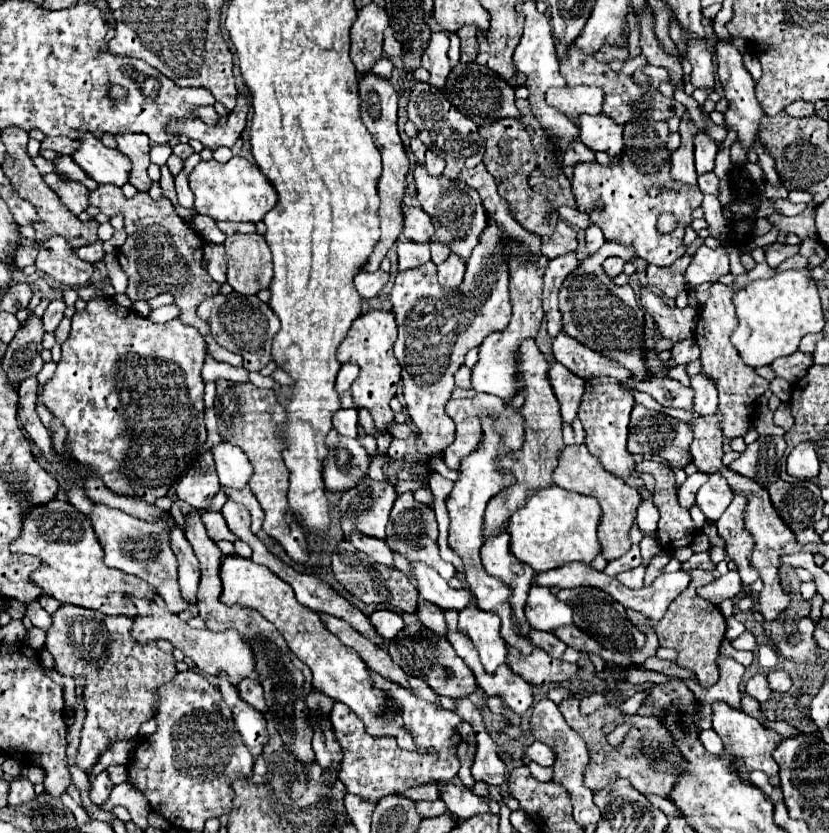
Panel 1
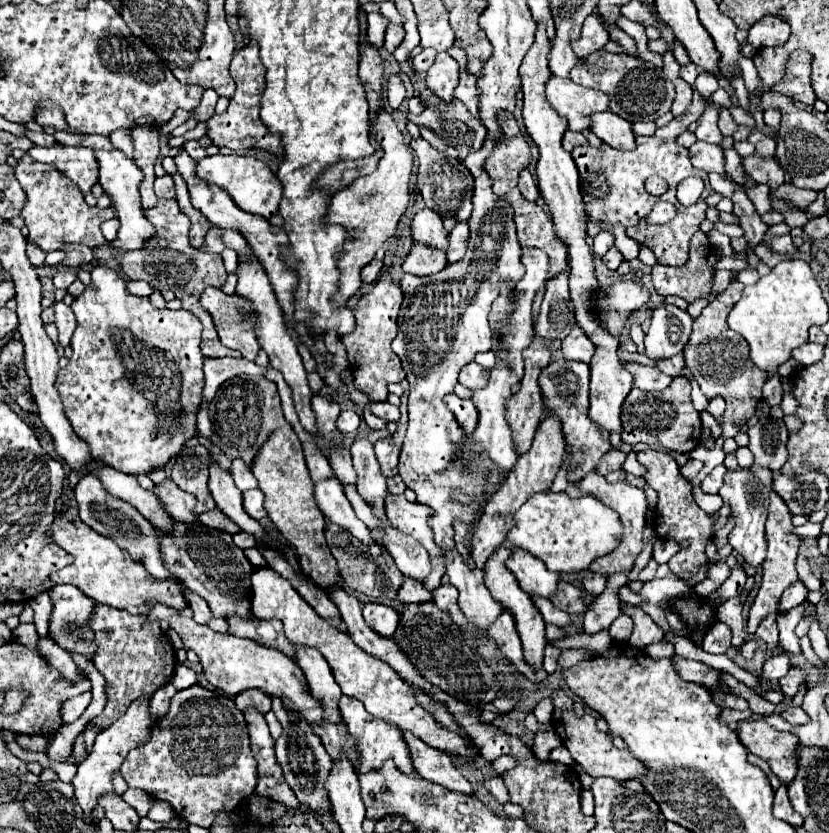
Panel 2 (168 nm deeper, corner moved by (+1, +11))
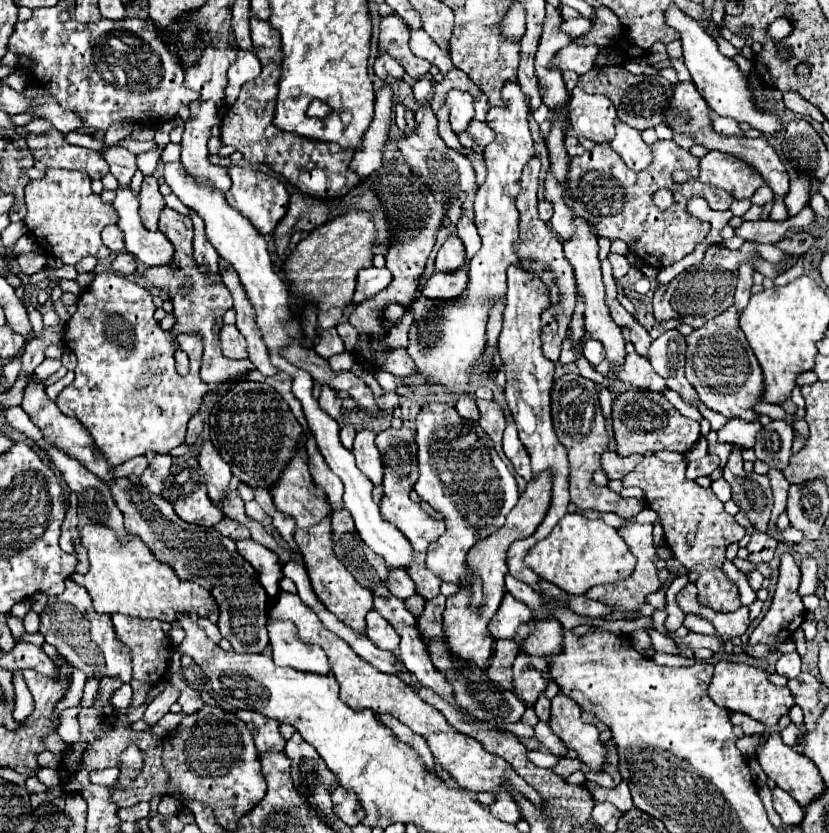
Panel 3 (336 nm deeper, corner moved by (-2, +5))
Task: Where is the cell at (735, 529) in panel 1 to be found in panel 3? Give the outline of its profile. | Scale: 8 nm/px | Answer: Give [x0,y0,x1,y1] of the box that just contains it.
[723,446,773,532]

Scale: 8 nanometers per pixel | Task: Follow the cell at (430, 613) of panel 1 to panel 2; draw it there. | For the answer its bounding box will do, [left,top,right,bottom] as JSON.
[398,578,432,604]

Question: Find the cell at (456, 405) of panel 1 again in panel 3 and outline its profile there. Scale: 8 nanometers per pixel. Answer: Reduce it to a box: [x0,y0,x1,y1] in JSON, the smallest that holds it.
[455,396,479,420]

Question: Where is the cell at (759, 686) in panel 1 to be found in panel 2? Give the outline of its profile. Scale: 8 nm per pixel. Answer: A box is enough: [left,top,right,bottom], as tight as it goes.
[760,654,790,680]

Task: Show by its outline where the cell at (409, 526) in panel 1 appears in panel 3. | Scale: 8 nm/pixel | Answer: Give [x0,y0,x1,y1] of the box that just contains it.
[375,426,445,600]

